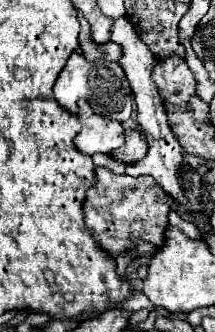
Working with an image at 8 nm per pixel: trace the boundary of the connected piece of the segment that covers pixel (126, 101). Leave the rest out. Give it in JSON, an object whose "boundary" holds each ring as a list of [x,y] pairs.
{"boundary":[[[75,51],[75,53],[69,57],[67,65],[63,67],[59,79],[55,81],[55,85],[53,85],[53,95],[55,95],[55,101],[57,101],[63,109],[67,109],[67,111],[71,111],[71,113],[77,113],[77,101],[83,99],[83,97],[95,95],[95,91],[99,91],[99,89],[101,89],[101,97],[105,97],[105,95],[115,95],[115,97],[117,97],[117,109],[119,109],[119,113],[125,111],[125,115],[129,115],[133,97],[131,97],[129,81],[127,81],[127,77],[125,77],[121,65],[119,65],[119,63],[111,63],[111,61],[101,61],[101,59],[89,63],[89,61],[85,61],[85,57],[83,57],[79,51]]]}

